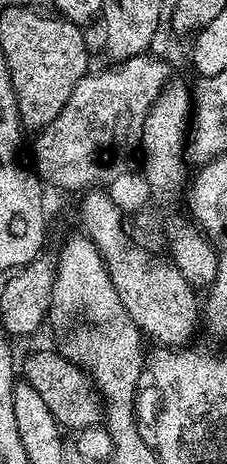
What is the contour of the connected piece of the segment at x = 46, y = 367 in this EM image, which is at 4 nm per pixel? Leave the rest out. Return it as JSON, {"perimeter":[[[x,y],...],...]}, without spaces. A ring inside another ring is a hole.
{"perimeter":[[[38,350],[32,353],[24,368],[24,374],[25,381],[39,391],[48,405],[48,410],[52,411],[53,417],[63,429],[79,432],[95,427],[101,421],[104,406],[96,387],[81,368],[76,367],[59,351]]]}

